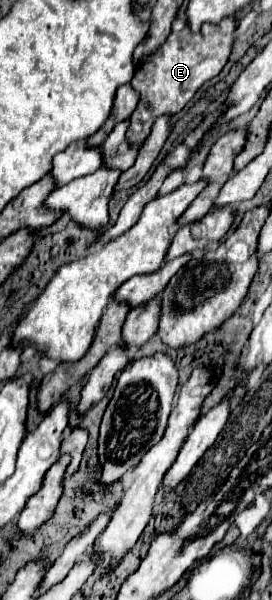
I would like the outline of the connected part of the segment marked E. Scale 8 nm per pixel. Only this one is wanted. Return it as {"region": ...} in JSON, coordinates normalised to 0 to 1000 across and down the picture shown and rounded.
{"region":[[[831,30],[831,37],[809,37],[801,43],[750,40],[721,57],[676,47],[654,57],[625,57],[618,67],[522,103],[478,137],[485,147],[515,157],[515,170],[478,193],[478,210],[463,220],[471,243],[515,243],[551,223],[551,210],[581,193],[662,187],[750,137],[809,123],[846,93],[860,47],[868,37],[853,30]]]}

